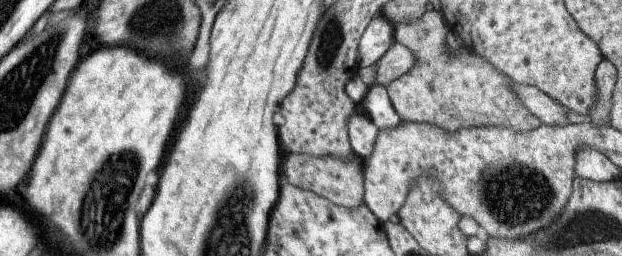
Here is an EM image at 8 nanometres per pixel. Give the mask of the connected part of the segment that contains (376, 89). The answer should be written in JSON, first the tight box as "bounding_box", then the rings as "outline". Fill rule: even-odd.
{"bounding_box":[361,85,402,130],"outline":[[[375,85],[368,87],[361,104],[377,130],[396,128],[402,122],[392,108],[385,87]]]}

